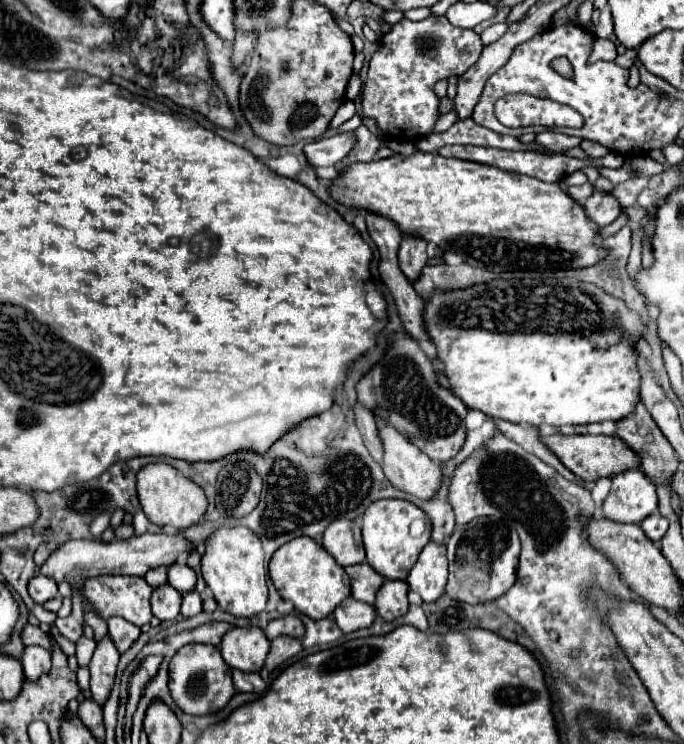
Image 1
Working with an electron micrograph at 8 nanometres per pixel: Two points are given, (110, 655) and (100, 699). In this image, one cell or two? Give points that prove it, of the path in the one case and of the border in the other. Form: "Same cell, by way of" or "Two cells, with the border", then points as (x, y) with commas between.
Same cell, by way of (98, 657), (99, 692)

